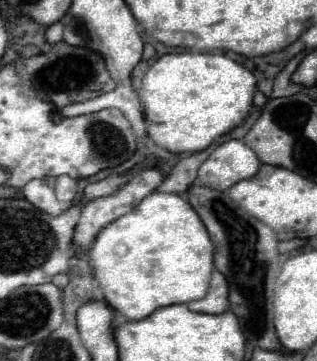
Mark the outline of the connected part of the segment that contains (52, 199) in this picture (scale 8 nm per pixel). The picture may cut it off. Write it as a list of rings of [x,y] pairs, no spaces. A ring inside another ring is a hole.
[[[34,179],[28,181],[24,187],[24,197],[38,209],[50,213],[50,215],[60,215],[64,211],[64,205],[56,199],[54,189],[46,179]]]

